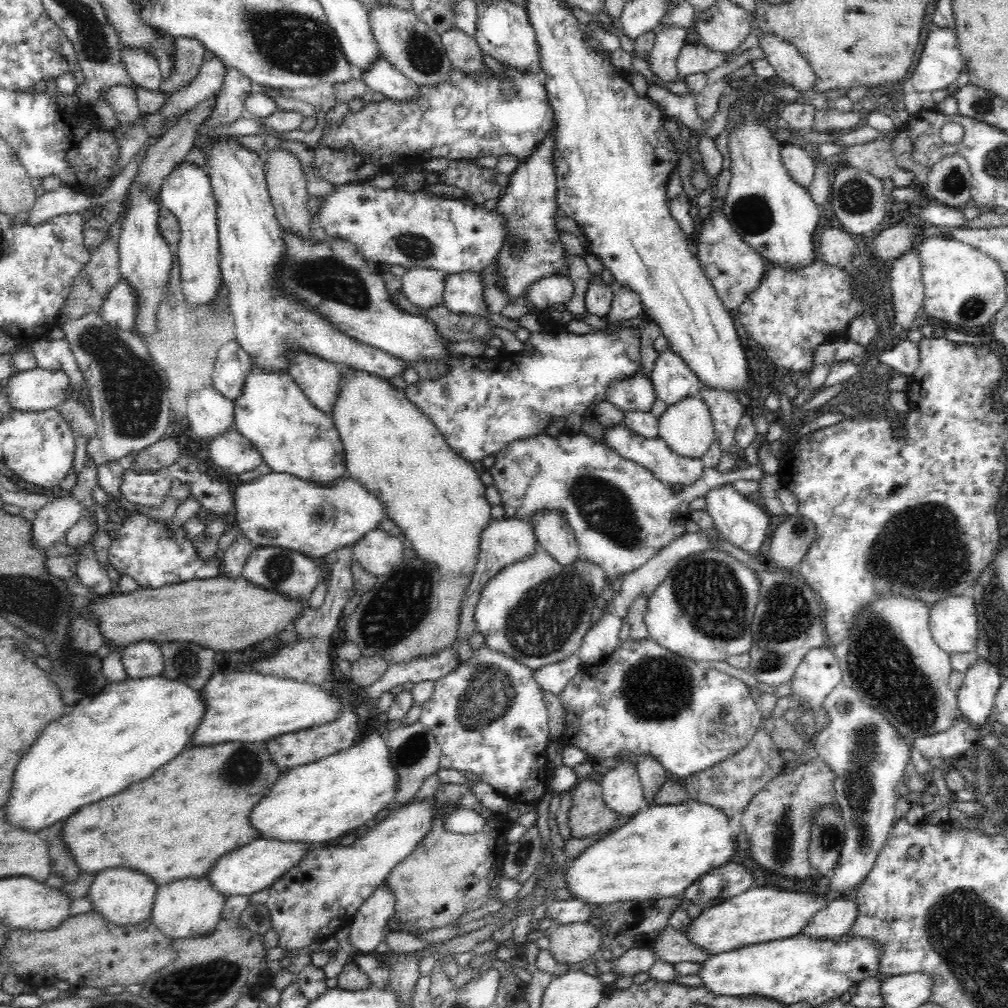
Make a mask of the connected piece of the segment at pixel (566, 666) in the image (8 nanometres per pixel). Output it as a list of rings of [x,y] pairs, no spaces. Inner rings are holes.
[[[570,654],[560,662],[546,664],[538,670],[532,670],[532,672],[534,672],[534,679],[540,687],[544,688],[546,692],[552,692],[556,695],[562,692],[562,688],[572,680],[581,666],[580,657],[577,654]]]

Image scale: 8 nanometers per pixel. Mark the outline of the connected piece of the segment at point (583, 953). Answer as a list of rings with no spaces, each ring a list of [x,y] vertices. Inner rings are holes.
[[[588,923],[554,926],[549,939],[548,951],[554,960],[562,966],[569,965],[571,969],[590,961],[599,951],[602,940],[599,929]]]

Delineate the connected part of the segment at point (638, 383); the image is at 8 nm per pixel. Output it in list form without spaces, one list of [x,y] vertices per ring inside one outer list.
[[[638,372],[627,379],[612,383],[605,392],[605,398],[625,413],[650,413],[657,400],[657,394],[651,379],[646,379]]]

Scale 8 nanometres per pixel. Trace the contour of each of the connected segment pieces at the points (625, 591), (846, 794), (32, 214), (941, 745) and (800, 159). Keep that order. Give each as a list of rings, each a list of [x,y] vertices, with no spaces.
[[[694,532],[694,534],[685,533],[683,536],[676,538],[676,540],[668,542],[668,544],[658,550],[646,564],[642,564],[642,566],[629,572],[622,578],[620,590],[615,592],[614,599],[610,602],[610,608],[608,610],[614,613],[616,617],[620,617],[620,619],[624,620],[627,616],[627,610],[632,606],[634,600],[638,600],[638,598],[642,598],[642,596],[645,598],[650,597],[652,592],[657,588],[656,586],[658,586],[658,584],[666,578],[666,574],[674,568],[676,562],[682,560],[682,558],[686,558],[686,556],[696,554],[696,552],[700,552],[702,549],[708,549],[708,538],[706,538],[705,534],[699,534],[699,532]]]
[[[842,682],[828,693],[822,710],[828,715],[828,724],[824,728],[816,729],[811,738],[817,755],[835,773],[836,807],[841,814],[846,833],[840,856],[832,866],[826,887],[829,892],[836,892],[838,896],[847,896],[852,895],[872,870],[896,822],[896,806],[901,802],[896,792],[896,785],[903,780],[906,767],[911,762],[911,746],[910,741],[902,737],[880,712],[866,704],[856,691],[844,686]]]
[[[62,185],[52,192],[45,192],[38,197],[34,206],[28,212],[26,225],[38,226],[53,216],[87,213],[94,206],[92,199],[85,198],[85,194],[72,187]]]
[[[962,716],[955,719],[951,729],[941,733],[911,740],[913,747],[930,764],[941,765],[945,760],[952,759],[955,754],[972,748],[973,743],[982,736],[980,728],[970,725]]]
[[[789,143],[781,147],[780,156],[792,180],[796,181],[796,184],[808,188],[815,175],[815,163],[808,153]]]

